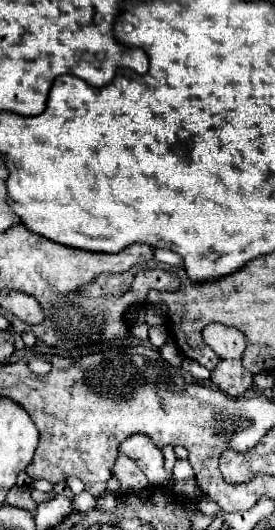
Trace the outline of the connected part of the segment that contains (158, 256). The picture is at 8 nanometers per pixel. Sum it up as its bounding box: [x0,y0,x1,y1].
[154,248,185,268]

